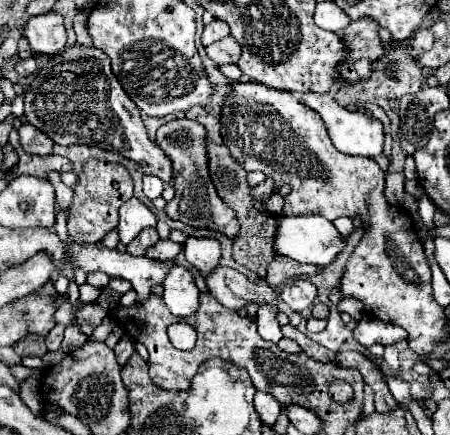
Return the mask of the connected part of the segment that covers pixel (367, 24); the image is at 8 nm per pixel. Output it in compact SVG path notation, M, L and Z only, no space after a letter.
M361 17L347 29L339 31L349 49L347 59L341 63L341 79L353 83L371 75L371 63L383 55L379 29L381 27L375 25L371 17Z

